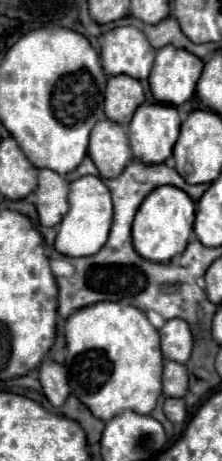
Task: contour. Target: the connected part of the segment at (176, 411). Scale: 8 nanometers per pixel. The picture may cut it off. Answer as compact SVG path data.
M166 398L164 402L164 414L170 422L174 424L182 424L186 420L186 408L184 408L184 400L182 398Z

